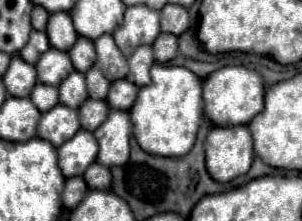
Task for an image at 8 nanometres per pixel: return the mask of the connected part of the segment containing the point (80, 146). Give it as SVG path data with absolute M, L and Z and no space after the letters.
M80 129L74 139L58 147L58 167L64 177L84 175L86 167L96 161L98 143L90 131Z

